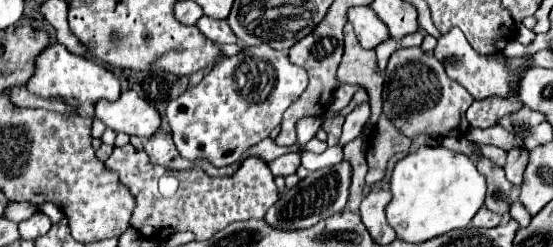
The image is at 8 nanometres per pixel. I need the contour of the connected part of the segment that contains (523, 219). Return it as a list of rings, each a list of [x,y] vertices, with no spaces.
[[[514,200],[512,204],[510,204],[510,218],[514,218],[518,224],[520,224],[520,228],[526,228],[528,224],[530,224],[530,214],[526,212],[526,208],[518,202],[518,200]]]

